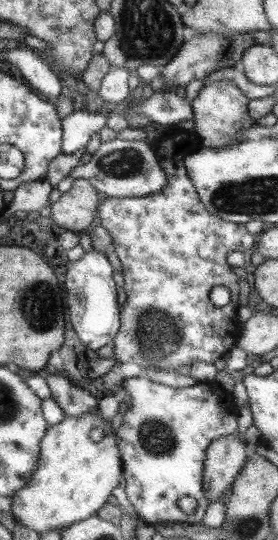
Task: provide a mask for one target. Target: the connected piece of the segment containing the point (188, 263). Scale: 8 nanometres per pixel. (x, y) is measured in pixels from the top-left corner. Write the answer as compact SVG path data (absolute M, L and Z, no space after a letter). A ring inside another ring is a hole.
M178 131L175 137L168 141L156 141L154 144L156 156L158 157L160 166L164 169L167 174L167 185L160 191L148 196L134 196L134 197L102 197L97 208L97 214L100 216L100 222L102 227L108 230L110 237L112 238L113 245L112 251L116 253L120 262L122 263L122 275L124 276L124 290L126 291L126 302L122 306L120 314L121 325L116 336L113 338L114 341L114 352L112 359L122 364L129 364L134 362L136 366L140 366L142 374L148 375L154 372L155 369L162 369L166 371L176 371L180 366L191 366L197 360L200 362L206 362L206 364L216 364L216 360L220 360L223 356L229 352L229 350L237 344L237 340L241 334L241 327L238 321L238 308L239 306L239 277L233 273L232 267L227 263L228 253L232 251L244 252L254 247L255 236L250 234L245 228L245 225L228 222L222 220L218 216L211 215L210 212L206 211L206 207L203 206L199 199L199 194L194 188L192 180L186 172L184 164L185 156L194 152L194 148L197 147L195 135L189 135L186 132ZM215 286L224 286L230 291L230 303L222 308L217 308L212 304L210 300L210 290Z

